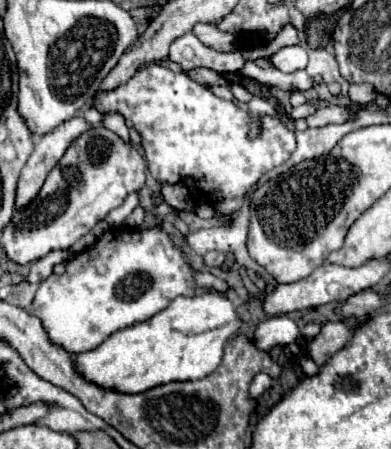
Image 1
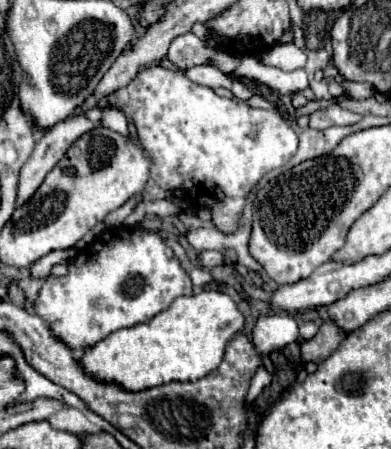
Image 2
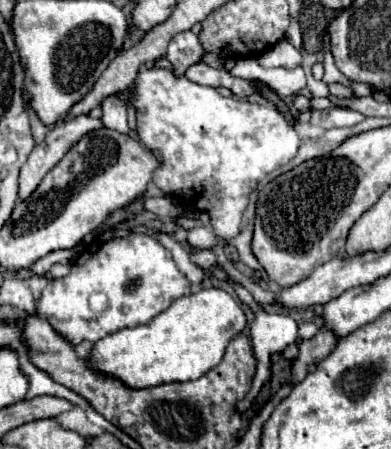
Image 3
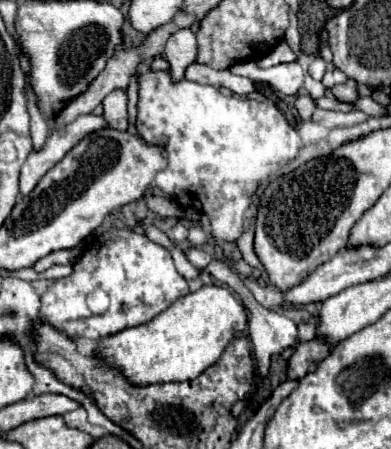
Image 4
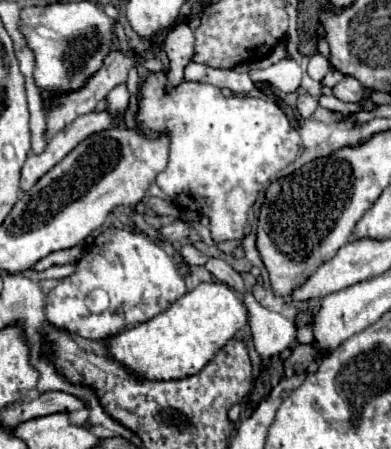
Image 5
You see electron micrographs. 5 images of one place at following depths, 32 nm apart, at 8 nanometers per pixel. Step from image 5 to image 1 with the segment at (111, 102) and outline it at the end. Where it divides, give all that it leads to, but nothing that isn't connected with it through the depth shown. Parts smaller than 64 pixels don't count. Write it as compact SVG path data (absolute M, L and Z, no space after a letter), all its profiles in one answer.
M108 114L102 118L102 126L116 132L126 144L130 142L130 136L128 136L128 126L124 124L124 118L120 114Z

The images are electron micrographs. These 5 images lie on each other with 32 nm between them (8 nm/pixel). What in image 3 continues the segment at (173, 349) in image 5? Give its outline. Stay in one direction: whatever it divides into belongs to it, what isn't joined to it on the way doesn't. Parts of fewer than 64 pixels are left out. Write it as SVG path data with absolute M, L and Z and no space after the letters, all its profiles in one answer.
M204 288L196 294L174 300L168 310L160 312L148 324L122 328L120 332L114 332L98 340L88 356L92 356L92 364L96 364L100 372L108 372L108 376L120 376L120 382L128 388L150 388L166 382L188 382L188 380L198 380L208 370L216 368L216 364L220 364L224 356L226 344L238 332L242 332L244 326L246 326L246 316L240 310L240 304L228 292L218 288Z

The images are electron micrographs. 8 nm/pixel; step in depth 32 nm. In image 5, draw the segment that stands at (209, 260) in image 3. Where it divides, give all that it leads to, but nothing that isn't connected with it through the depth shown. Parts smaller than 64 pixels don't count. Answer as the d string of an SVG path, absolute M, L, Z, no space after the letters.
M186 244L186 246L182 246L180 248L180 254L186 258L186 262L188 264L192 264L192 266L204 266L206 262L208 262L208 254L204 254L204 252L200 252L196 246L192 246L192 244Z

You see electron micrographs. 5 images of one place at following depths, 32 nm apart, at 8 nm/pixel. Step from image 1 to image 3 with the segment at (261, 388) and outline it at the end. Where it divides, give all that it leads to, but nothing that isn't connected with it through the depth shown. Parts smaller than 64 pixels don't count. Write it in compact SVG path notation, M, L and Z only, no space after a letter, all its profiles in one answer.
M232 284L232 286L234 286L234 290L236 290L236 294L238 294L238 298L254 310L254 322L252 322L252 326L250 326L250 338L252 338L252 346L254 346L254 352L256 352L258 362L260 362L260 364L258 364L258 370L256 370L256 376L254 376L254 380L252 380L250 392L248 392L245 398L238 402L236 406L238 412L243 413L252 406L254 398L256 398L258 392L260 392L260 388L270 380L270 366L268 366L268 364L270 364L270 354L272 354L272 352L282 352L288 344L296 342L296 340L298 340L298 326L296 326L296 322L294 322L288 314L266 314L264 310L258 308L258 304L254 302L252 294L250 294L246 288L242 288L240 284Z

